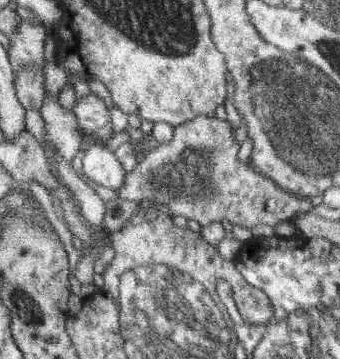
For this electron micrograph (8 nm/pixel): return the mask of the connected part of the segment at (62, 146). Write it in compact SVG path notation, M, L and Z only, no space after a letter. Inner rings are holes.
M45 95L39 110L45 124L44 137L52 145L54 153L58 153L58 157L71 162L73 157L81 152L83 139L83 131L78 127L76 115L60 104L59 95Z

